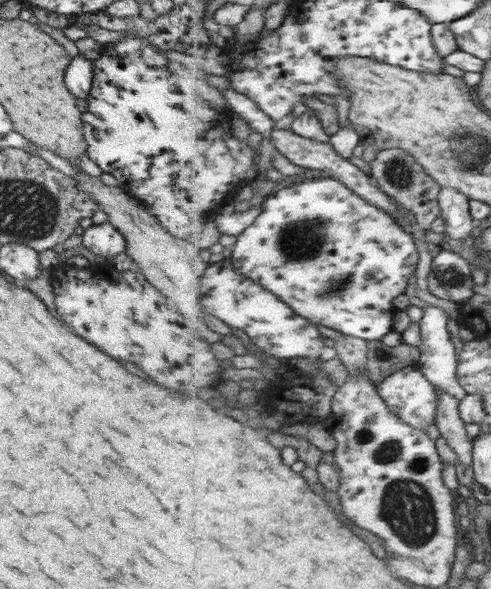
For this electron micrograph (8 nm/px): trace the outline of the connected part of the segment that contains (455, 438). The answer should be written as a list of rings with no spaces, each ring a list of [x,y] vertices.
[[[437,386],[437,390],[441,396],[439,411],[437,411],[437,425],[441,435],[457,453],[457,460],[472,468],[475,462],[475,448],[474,442],[469,440],[469,434],[465,428],[466,422],[460,411],[462,400],[443,387]]]

